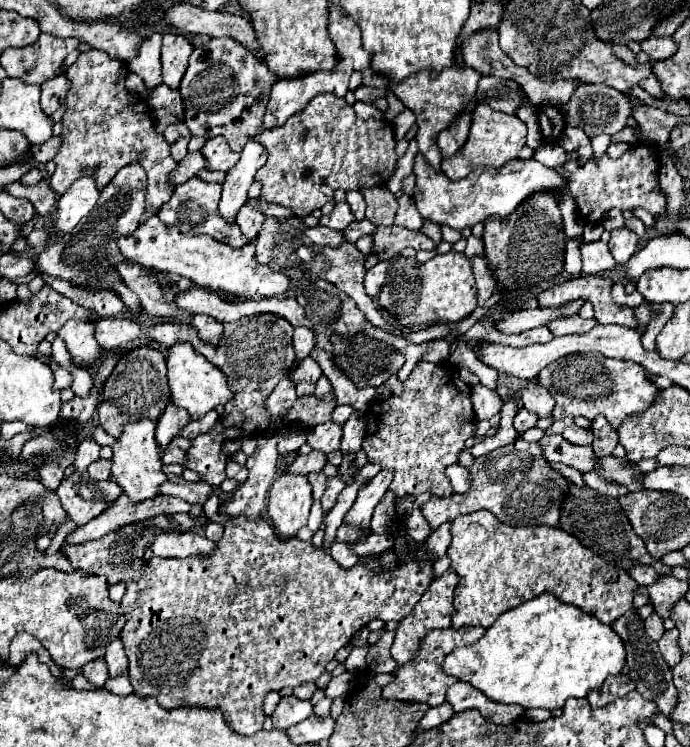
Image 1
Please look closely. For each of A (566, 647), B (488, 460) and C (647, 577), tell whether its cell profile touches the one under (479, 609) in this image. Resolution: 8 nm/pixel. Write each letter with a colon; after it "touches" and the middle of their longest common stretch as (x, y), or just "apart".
A: touches (555, 598)
B: touches (503, 522)
C: touches (632, 577)

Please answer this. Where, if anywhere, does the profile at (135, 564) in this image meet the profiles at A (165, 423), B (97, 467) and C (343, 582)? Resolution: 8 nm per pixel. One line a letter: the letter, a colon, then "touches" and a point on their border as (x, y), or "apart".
A: apart
B: apart
C: touches (139, 575)

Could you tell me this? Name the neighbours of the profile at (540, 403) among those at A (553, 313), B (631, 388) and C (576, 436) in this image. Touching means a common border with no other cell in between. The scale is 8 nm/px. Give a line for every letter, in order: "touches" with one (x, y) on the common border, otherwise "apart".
A: apart
B: touches (551, 396)
C: apart

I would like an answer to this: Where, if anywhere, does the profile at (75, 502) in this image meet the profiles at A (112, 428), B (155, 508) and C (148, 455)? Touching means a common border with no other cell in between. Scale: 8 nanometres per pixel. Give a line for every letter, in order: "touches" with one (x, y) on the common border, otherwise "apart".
A: apart
B: touches (100, 512)
C: touches (117, 484)

